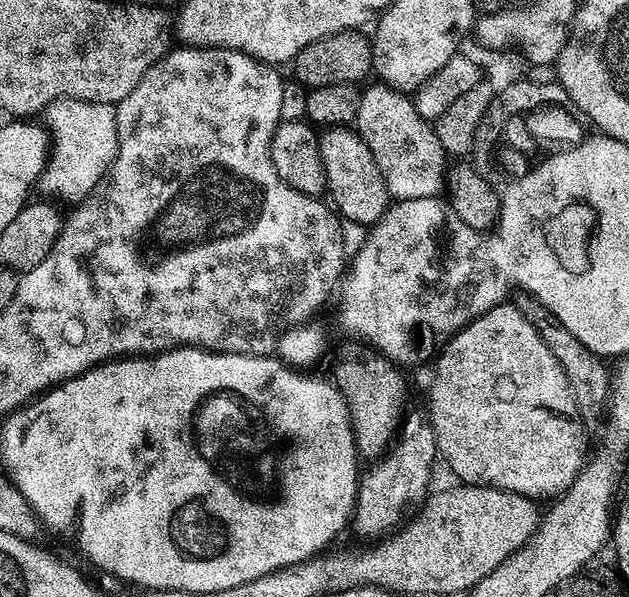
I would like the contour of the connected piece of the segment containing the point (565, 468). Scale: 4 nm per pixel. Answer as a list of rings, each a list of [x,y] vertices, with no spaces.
[[[513,303],[497,305],[451,337],[437,361],[428,420],[434,428],[438,457],[446,460],[447,467],[458,476],[455,478],[463,485],[503,489],[531,499],[560,498],[588,460],[588,425],[578,414],[576,399],[556,355],[548,351],[536,327]]]

